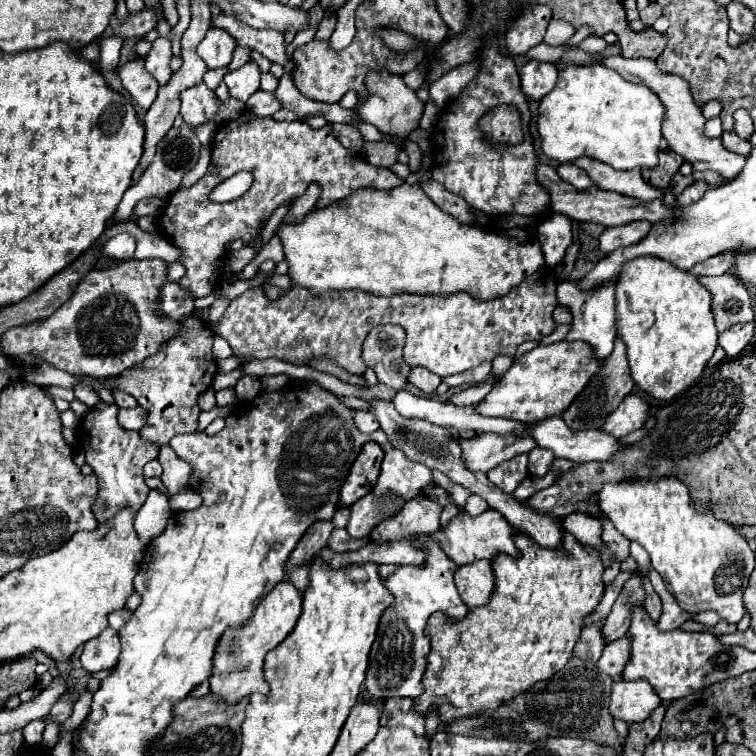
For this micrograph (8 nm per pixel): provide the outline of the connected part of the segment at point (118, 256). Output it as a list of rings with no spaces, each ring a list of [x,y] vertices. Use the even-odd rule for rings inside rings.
[[[118,234],[102,246],[102,256],[112,260],[130,260],[134,254],[136,242],[130,234]]]

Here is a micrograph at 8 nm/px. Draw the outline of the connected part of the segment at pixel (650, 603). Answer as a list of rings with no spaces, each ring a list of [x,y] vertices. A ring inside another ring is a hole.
[[[642,578],[644,580],[644,590],[646,590],[646,602],[644,602],[644,610],[650,614],[652,620],[658,620],[660,614],[662,614],[662,604],[660,604],[660,598],[658,594],[654,592],[652,584],[648,578]]]

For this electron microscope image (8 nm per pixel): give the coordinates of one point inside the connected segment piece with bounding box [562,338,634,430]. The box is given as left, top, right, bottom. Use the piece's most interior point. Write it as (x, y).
(606, 390)

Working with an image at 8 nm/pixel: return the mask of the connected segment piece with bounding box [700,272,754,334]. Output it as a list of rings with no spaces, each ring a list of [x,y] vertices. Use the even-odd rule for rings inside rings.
[[[726,272],[722,276],[702,276],[700,282],[714,296],[712,312],[718,334],[722,334],[724,328],[730,328],[730,324],[746,324],[754,320],[752,300],[744,284],[734,274]]]

